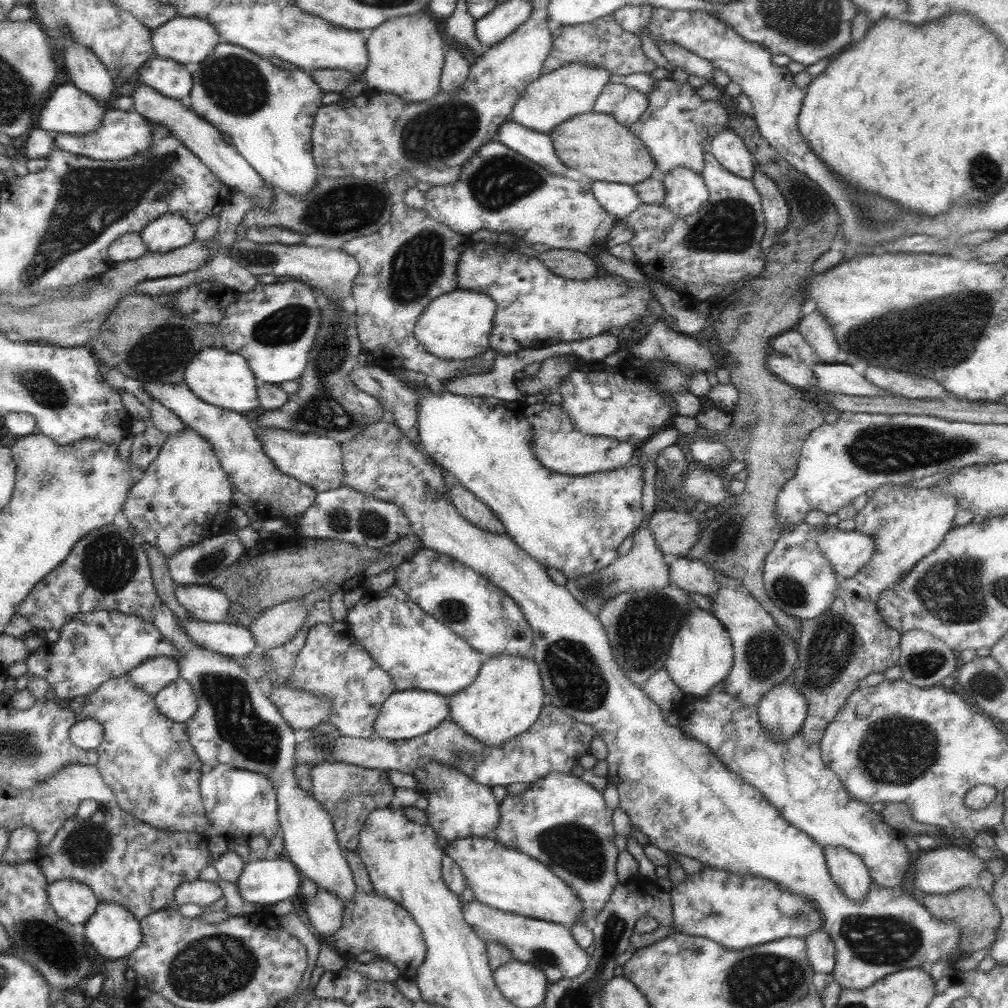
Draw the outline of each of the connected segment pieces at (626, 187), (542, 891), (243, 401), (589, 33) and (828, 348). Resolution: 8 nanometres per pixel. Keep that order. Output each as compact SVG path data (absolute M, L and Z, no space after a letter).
M594 181L590 190L602 208L616 219L630 216L643 203L638 191L629 184Z
M470 836L448 841L445 856L450 856L461 868L466 878L465 884L474 893L474 900L490 908L562 924L568 928L580 922L582 904L574 892L550 868L526 853L506 848L493 837Z
M206 348L188 364L183 380L188 388L207 404L250 417L259 411L259 382L248 361L238 353L223 348Z
M610 14L589 23L556 27L551 31L552 48L543 62L541 75L571 63L583 63L590 67L602 68L610 75L620 76L650 74L657 69L655 62L646 58L640 38L632 32L626 32L626 29L623 29Z
M812 310L808 316L800 319L796 331L812 346L818 362L834 362L839 345L830 327L830 321L820 310Z

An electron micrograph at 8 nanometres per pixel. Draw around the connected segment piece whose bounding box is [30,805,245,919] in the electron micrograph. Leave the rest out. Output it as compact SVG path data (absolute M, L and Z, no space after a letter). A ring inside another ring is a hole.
M118 805L102 810L102 822L69 818L54 835L54 840L46 845L39 845L32 861L40 872L46 876L48 884L60 880L74 880L86 884L100 903L120 904L127 908L138 919L152 912L165 909L175 900L175 891L186 882L193 882L200 876L206 866L214 866L220 880L238 883L238 877L245 863L238 853L226 851L215 860L208 851L208 837L194 832L166 833L142 823L138 818L121 810Z

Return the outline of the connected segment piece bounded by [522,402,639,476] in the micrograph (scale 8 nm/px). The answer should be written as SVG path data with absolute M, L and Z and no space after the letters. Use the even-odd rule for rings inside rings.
M539 403L525 405L523 415L532 426L532 452L538 456L544 468L550 472L560 472L564 475L584 476L595 472L613 471L614 469L628 467L635 461L639 445L622 442L605 436L592 436L582 434L574 427L572 419L558 405Z

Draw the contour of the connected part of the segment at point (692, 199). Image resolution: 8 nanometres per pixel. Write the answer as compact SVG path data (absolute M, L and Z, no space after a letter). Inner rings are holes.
M678 167L660 177L666 187L662 205L681 219L699 212L709 196L708 187L701 174L689 168Z

